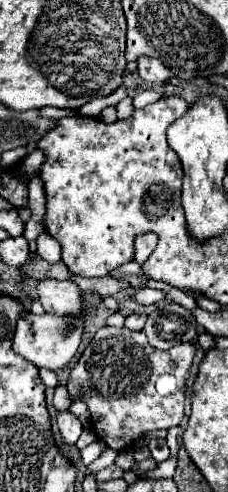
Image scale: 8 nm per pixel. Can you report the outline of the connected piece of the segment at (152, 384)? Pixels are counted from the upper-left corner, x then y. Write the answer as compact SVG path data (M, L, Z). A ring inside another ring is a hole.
M103 327L71 367L65 387L73 401L81 399L89 407L95 435L105 441L109 449L123 451L141 435L179 425L183 419L185 383L195 351L193 343L181 343L169 351L159 351L147 343L143 331Z

